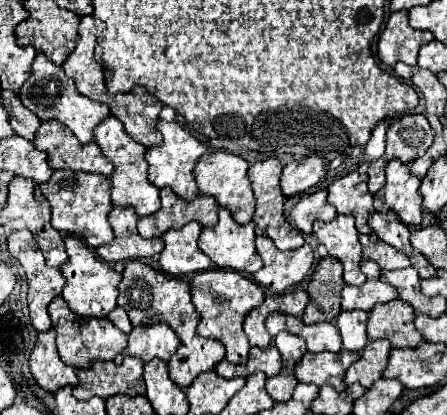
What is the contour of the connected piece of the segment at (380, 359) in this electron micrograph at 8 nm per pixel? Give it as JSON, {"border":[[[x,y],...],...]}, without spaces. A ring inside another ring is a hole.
{"border":[[[389,340],[369,342],[361,352],[361,358],[355,364],[351,364],[351,368],[345,372],[345,378],[343,378],[345,384],[359,382],[361,386],[371,388],[371,384],[379,380],[383,370],[387,368],[389,352],[391,352]]]}

